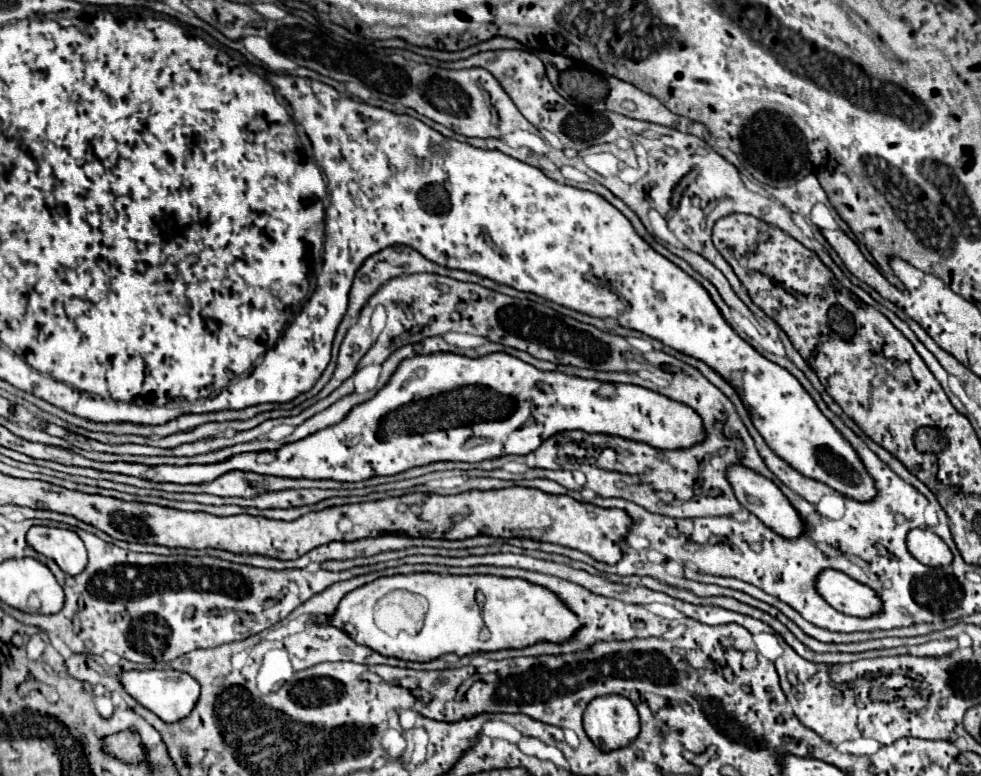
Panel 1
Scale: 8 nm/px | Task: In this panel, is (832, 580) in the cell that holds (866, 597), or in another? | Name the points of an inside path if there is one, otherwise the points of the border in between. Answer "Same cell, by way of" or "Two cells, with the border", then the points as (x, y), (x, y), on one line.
Same cell, by way of (849, 593)

